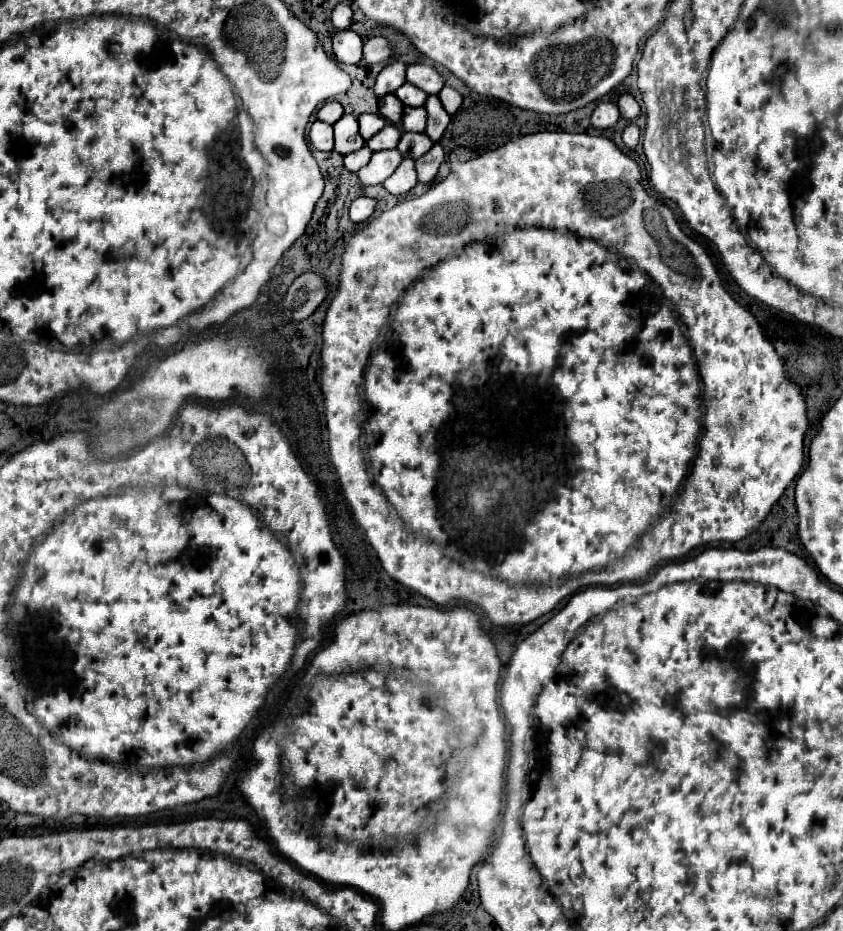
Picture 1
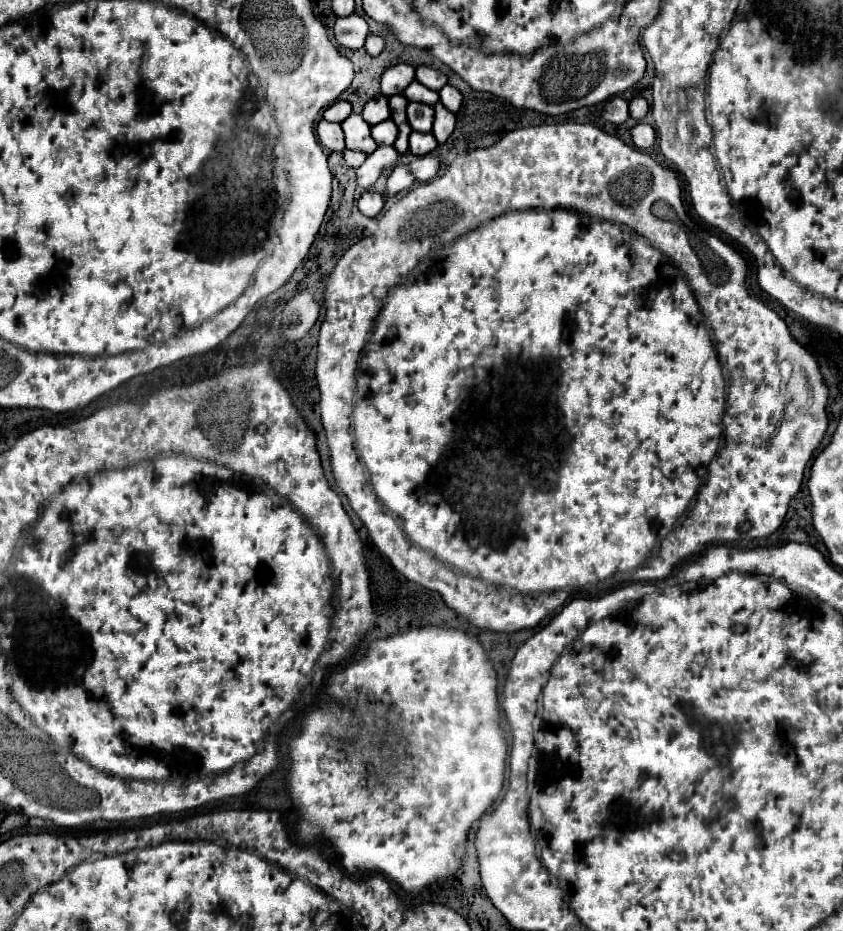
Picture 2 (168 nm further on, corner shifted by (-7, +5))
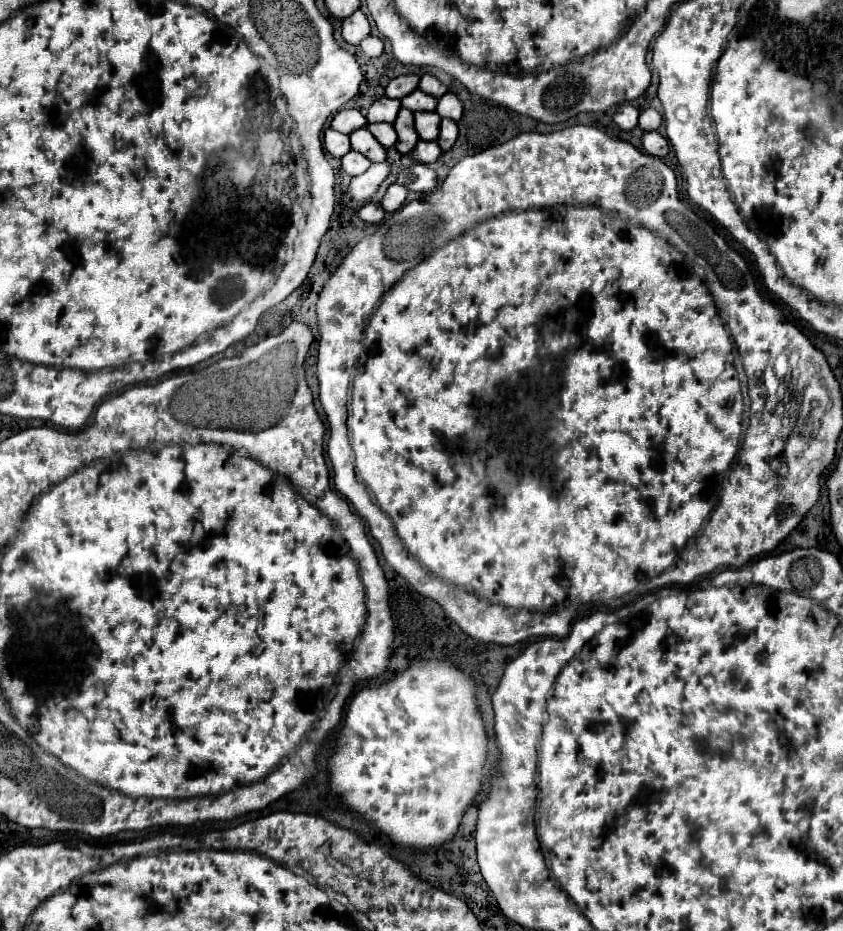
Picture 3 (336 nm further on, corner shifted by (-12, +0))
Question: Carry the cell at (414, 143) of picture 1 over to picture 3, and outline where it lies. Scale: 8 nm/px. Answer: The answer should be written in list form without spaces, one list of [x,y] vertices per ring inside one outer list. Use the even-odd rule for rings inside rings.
[[[418,140],[416,148],[410,152],[410,156],[416,160],[416,162],[422,162],[422,164],[430,164],[430,162],[436,162],[436,158],[442,154],[438,142],[426,142],[426,140]]]

